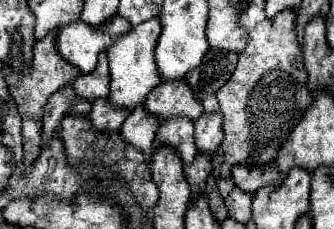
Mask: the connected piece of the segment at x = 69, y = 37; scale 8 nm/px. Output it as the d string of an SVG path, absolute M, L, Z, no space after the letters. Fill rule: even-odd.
M114 16L114 22L106 26L106 30L90 30L90 26L82 26L82 22L76 22L74 26L62 28L56 38L56 50L68 64L76 66L82 74L90 74L94 66L98 64L100 52L108 50L116 38L126 34L130 26Z

